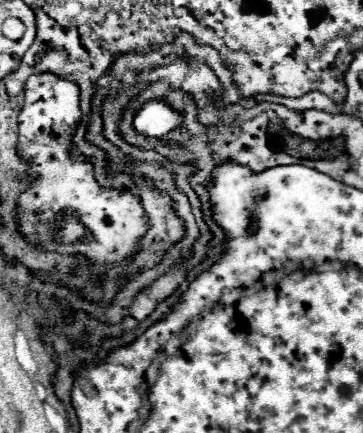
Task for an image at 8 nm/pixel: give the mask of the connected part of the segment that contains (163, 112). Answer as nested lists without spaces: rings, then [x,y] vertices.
[[[150,98],[148,102],[144,102],[142,108],[134,114],[134,122],[132,122],[132,126],[138,134],[142,134],[146,138],[158,138],[168,144],[174,144],[174,142],[170,142],[170,132],[176,128],[182,128],[182,124],[184,124],[184,112],[174,110],[170,104],[164,102],[164,98]]]

